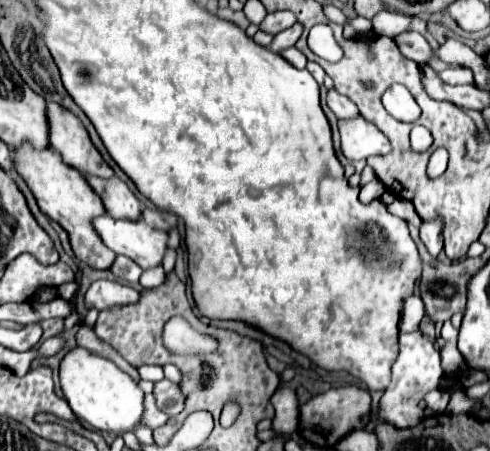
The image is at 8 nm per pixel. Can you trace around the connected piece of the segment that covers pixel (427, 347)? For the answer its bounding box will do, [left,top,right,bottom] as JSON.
[378,329,444,429]

